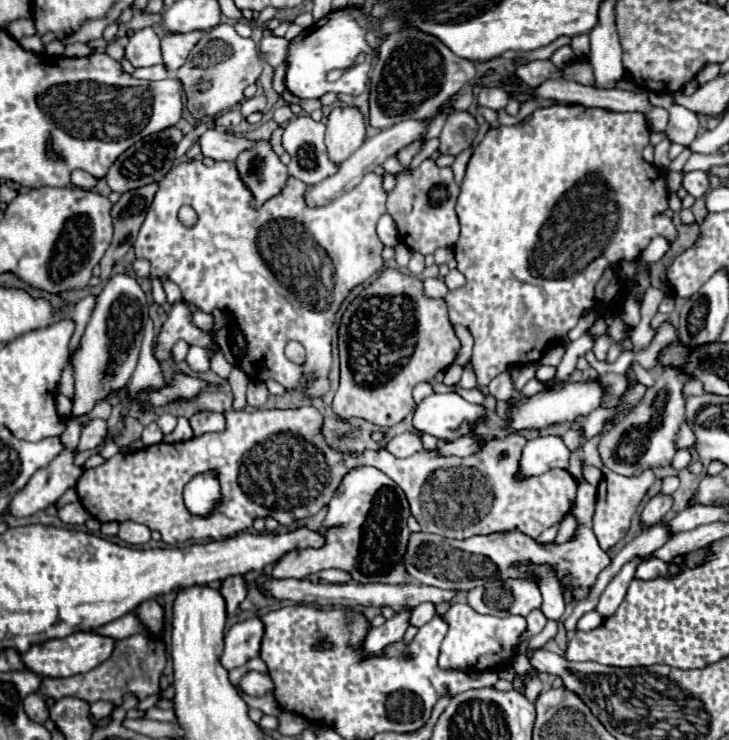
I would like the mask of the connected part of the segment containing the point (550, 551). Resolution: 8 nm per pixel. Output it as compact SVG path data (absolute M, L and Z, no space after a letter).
M581 483L577 489L577 499L573 505L573 513L577 519L577 527L571 539L565 543L545 543L539 545L535 539L527 537L521 531L503 531L489 535L473 535L469 539L447 539L433 533L411 533L407 551L403 555L403 567L409 579L421 585L433 585L441 589L457 589L469 591L473 587L481 587L491 579L507 581L507 579L527 579L539 583L539 577L529 569L531 565L551 565L559 581L563 577L571 579L571 595L575 601L587 599L599 571L611 565L611 557L599 547L597 537L593 533L593 515L597 503L597 487L589 483Z

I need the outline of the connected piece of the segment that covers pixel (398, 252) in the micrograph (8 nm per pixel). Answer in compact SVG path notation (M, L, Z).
M399 243L397 247L395 247L395 261L397 261L397 265L401 267L401 269L405 269L407 267L407 263L409 263L409 259L411 259L411 249L409 247L405 247L403 243Z

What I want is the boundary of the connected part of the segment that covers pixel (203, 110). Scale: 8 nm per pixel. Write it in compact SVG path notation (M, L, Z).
M225 23L213 27L211 31L205 31L201 41L189 53L187 65L177 71L177 77L181 79L187 93L187 109L193 119L211 119L217 113L229 111L231 107L239 105L243 101L243 91L247 89L247 85L257 81L261 69L261 55L257 51L257 45L253 45L253 39L239 37L237 31Z

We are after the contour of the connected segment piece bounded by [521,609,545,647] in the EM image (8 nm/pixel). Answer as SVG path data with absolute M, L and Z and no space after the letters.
M539 609L531 611L531 613L527 615L527 631L525 631L525 635L521 637L521 647L525 647L525 645L527 645L527 639L529 639L531 635L539 633L543 627L545 627L545 615L543 615Z

